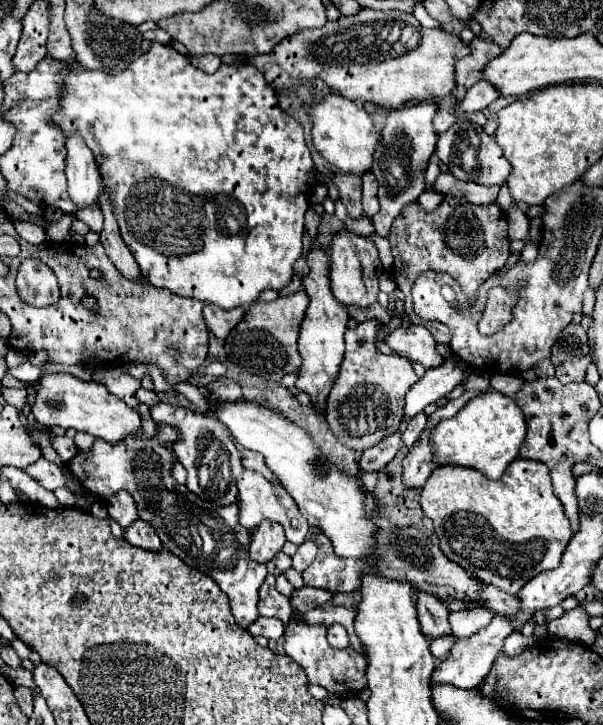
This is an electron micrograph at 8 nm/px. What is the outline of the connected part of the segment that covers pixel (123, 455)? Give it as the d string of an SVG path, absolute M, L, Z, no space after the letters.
M144 418L144 434L140 434L140 438L128 438L128 442L120 442L120 446L112 446L108 442L96 440L90 450L80 450L70 460L68 466L70 466L72 474L78 478L78 482L82 484L82 488L100 500L106 500L108 496L116 494L118 490L128 490L136 498L138 516L142 520L150 522L150 526L154 526L164 548L168 548L172 554L182 558L188 566L196 568L202 574L216 580L216 584L222 588L222 592L230 598L232 614L234 614L238 626L248 628L260 616L258 614L258 590L266 578L266 566L260 566L250 560L250 554L248 554L250 538L248 538L248 534L244 534L244 530L240 530L236 506L212 506L210 502L204 502L202 498L196 498L192 492L188 492L186 486L176 484L174 478L170 476L174 456L168 454L168 450L160 450L160 446L156 446L156 438L152 438L152 434L156 434L154 422L152 422L152 418Z

